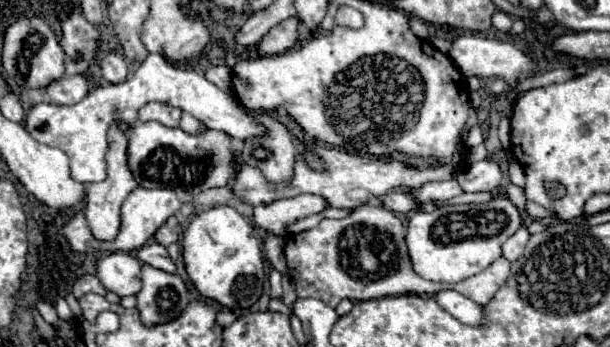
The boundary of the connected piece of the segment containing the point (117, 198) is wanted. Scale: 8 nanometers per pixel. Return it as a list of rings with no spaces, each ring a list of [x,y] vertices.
[[[113,122],[107,132],[109,150],[107,150],[107,178],[97,184],[87,184],[87,204],[85,204],[85,218],[89,228],[97,240],[115,240],[119,234],[119,212],[125,198],[135,190],[139,184],[131,178],[131,170],[127,170],[127,128],[121,128],[121,122]]]

